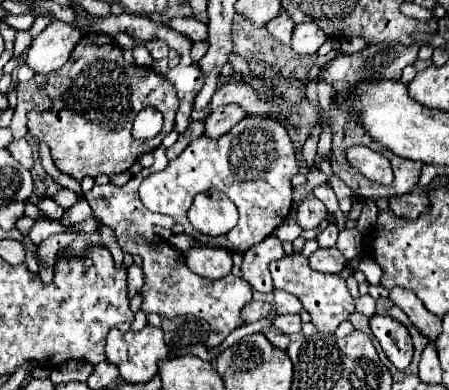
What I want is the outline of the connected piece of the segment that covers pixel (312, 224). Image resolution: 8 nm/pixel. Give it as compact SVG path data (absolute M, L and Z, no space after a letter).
M311 193L307 195L301 203L299 203L299 211L297 211L297 225L301 229L315 229L319 227L321 221L327 219L327 209L325 205Z

